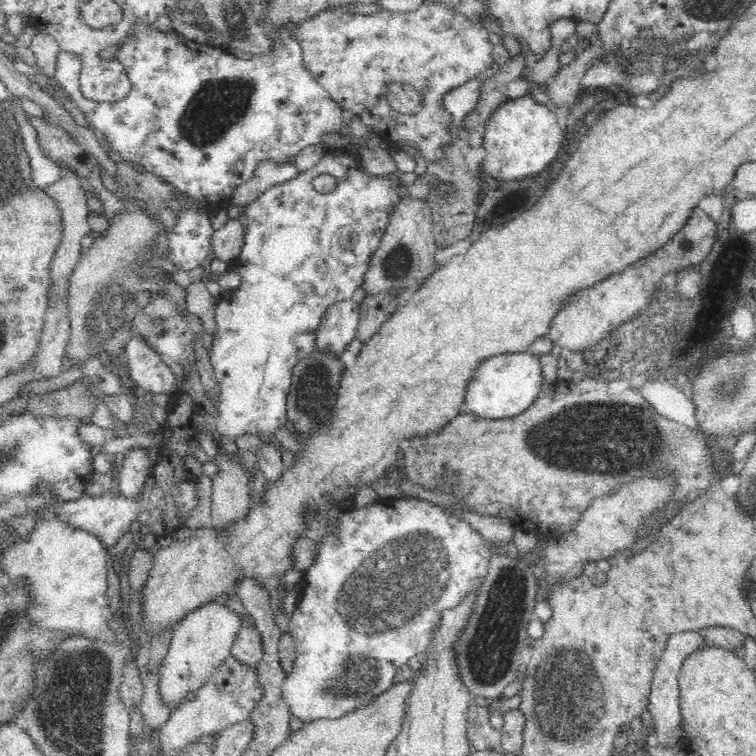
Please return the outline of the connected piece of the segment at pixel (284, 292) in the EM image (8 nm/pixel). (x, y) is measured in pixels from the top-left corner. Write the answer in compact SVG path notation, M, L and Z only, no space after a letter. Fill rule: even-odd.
M350 146L344 147L331 147L324 149L324 156L316 166L306 172L300 172L300 175L292 180L286 180L284 183L275 184L270 188L266 189L266 192L263 192L254 202L249 202L244 205L243 213L238 217L238 221L242 222L242 225L246 227L246 236L244 238L244 246L242 246L242 252L240 256L236 258L236 261L233 263L234 270L240 273L242 280L240 286L237 289L231 290L227 294L223 294L220 299L216 301L217 312L215 313L216 328L211 331L212 333L212 348L209 352L210 363L212 363L212 369L214 369L214 377L220 385L220 398L211 398L208 395L209 400L214 403L214 409L216 412L206 413L202 406L195 404L190 395L186 392L175 392L170 394L171 402L167 405L167 419L159 425L156 425L156 429L159 430L168 440L163 440L160 444L158 455L160 460L154 464L151 468L151 472L148 475L148 478L142 488L142 498L126 498L123 494L116 494L117 487L113 484L106 492L100 495L82 495L80 498L72 501L64 501L63 503L54 503L54 506L50 508L50 512L56 515L62 523L66 523L77 529L79 532L89 532L102 543L102 547L110 550L114 548L122 537L127 533L131 528L131 525L135 519L139 519L141 525L148 525L150 529L160 542L164 542L171 533L179 526L184 525L185 521L188 520L190 513L198 505L198 499L196 495L196 481L190 473L187 471L186 466L184 465L184 460L194 454L198 456L199 460L203 459L202 451L197 444L195 438L196 434L200 432L205 432L206 436L209 436L216 444L221 442L223 438L226 440L230 439L230 442L236 442L237 438L242 435L258 435L263 440L272 436L278 428L288 425L287 418L287 398L289 395L289 390L293 381L293 370L294 367L303 359L306 358L309 354L312 354L316 348L316 330L322 322L323 315L328 310L329 306L336 304L338 301L350 300L353 297L353 294L360 288L363 284L364 274L368 272L370 268L370 256L376 252L376 248L380 246L380 240L384 236L386 226L389 222L389 214L392 213L393 208L398 204L398 201L401 199L401 194L398 193L400 186L396 181L388 179L386 176L376 176L370 175L363 170L363 166L360 162L360 159L351 152ZM322 174L330 174L336 177L337 185L336 188L328 193L327 195L321 195L320 192L317 192L314 187L312 187L312 179L315 176L320 176Z

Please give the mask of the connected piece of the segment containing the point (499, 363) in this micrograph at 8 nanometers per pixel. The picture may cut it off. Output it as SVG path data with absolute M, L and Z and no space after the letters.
M529 350L494 355L484 359L470 378L466 396L466 408L475 416L488 419L510 418L522 414L541 391L542 369L539 356Z

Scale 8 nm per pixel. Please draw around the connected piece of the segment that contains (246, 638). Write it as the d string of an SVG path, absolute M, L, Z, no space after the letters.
M243 625L234 640L231 656L244 666L255 668L264 656L262 638L258 629L251 625Z

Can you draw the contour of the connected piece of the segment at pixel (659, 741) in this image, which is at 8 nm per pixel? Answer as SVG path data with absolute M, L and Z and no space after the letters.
M699 631L680 632L678 634L671 634L668 638L667 648L664 650L660 661L656 667L653 681L651 684L651 693L649 694L649 703L647 708L650 711L653 719L653 726L655 733L652 743L660 746L676 746L679 742L680 736L680 722L681 717L679 707L679 672L681 666L684 665L686 658L693 654L697 649L708 646L706 639L702 637Z

